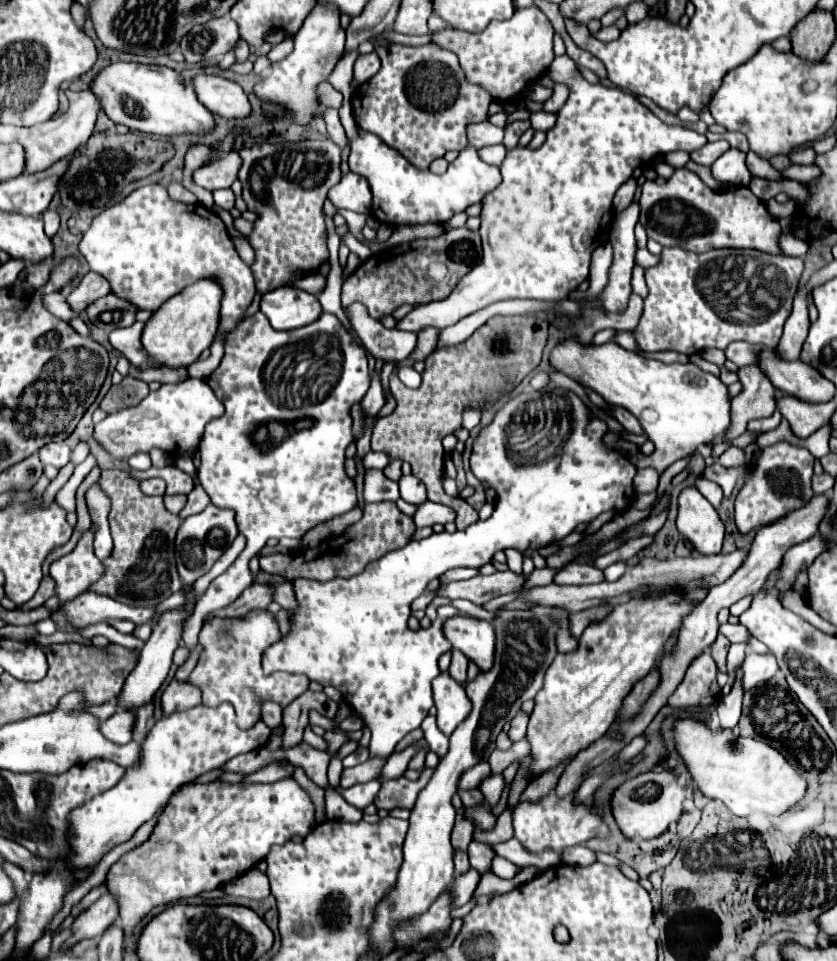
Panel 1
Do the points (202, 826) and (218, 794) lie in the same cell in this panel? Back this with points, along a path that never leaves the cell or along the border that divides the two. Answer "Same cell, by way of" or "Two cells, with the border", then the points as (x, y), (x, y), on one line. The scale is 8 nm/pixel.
Same cell, by way of (209, 809)

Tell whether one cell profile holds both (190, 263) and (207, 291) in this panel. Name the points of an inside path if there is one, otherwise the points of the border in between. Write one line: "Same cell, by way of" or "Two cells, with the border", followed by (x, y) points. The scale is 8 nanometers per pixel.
Two cells, with the border (168, 302), (168, 299), (179, 295), (186, 287), (195, 285), (202, 279), (211, 279), (221, 289), (221, 309), (217, 330)

